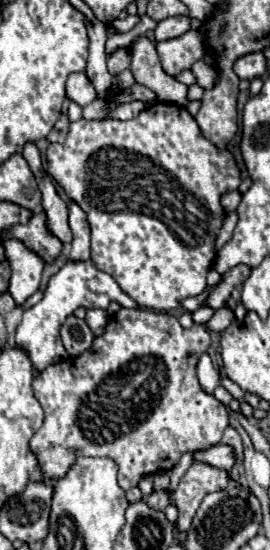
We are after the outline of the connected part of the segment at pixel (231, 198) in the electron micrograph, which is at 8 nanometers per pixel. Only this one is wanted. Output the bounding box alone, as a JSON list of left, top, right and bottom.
[222,190,240,214]

